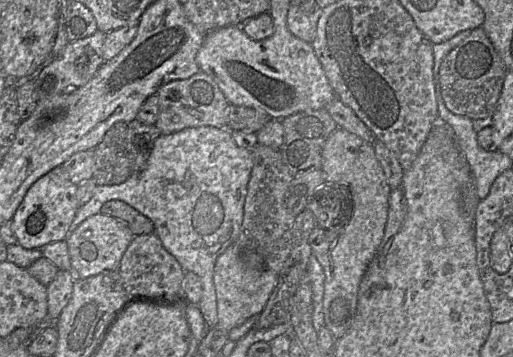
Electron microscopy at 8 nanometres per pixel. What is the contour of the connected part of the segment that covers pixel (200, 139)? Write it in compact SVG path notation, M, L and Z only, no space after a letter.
M213 126L190 127L178 132L160 135L154 142L146 169L132 174L125 182L117 185L96 186L92 198L80 206L68 230L68 236L87 218L101 213L103 204L110 200L121 200L151 219L155 232L166 250L180 263L185 272L197 274L202 282L202 297L198 304L207 330L217 326L217 301L213 282L216 260L229 245L237 242L244 215L244 203L248 182L253 168L250 149L235 144L231 132Z

